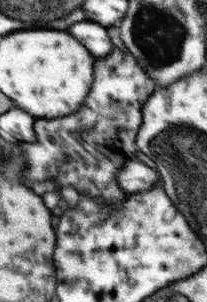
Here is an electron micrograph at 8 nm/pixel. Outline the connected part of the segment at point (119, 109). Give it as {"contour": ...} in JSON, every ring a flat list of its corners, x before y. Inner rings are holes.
{"contour":[[114,46,106,58,96,60,94,82,86,96,86,102,82,102,82,108,66,118,36,120,36,144,17,141,17,146,22,148,26,156,26,170,23,170,26,180,32,182,54,180,58,186,72,186,80,196,101,198,107,204,123,202,127,192,119,185,117,174,129,160,137,160,136,137,142,126,142,107,157,88,154,80,146,73,138,59,126,47,120,50]]}

